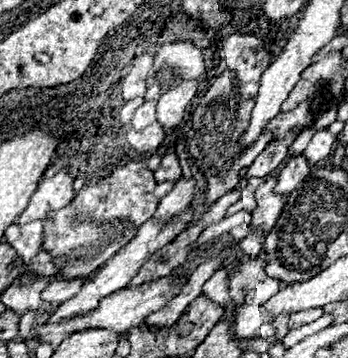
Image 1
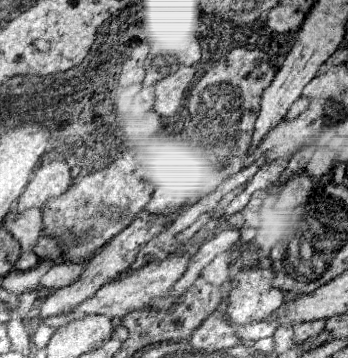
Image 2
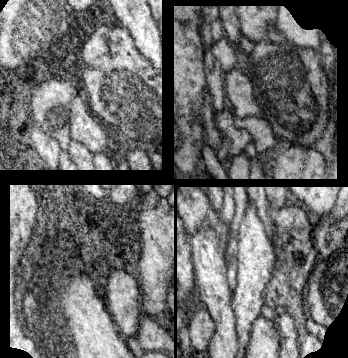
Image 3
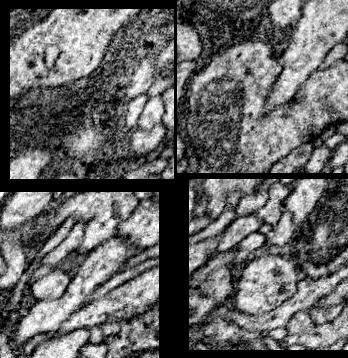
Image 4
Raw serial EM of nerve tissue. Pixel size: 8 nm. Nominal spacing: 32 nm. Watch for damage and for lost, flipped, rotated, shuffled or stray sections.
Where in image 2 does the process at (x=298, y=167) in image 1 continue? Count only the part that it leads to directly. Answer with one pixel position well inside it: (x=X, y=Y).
(x=295, y=193)

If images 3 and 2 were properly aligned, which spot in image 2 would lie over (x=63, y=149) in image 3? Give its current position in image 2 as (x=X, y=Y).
(x=140, y=84)

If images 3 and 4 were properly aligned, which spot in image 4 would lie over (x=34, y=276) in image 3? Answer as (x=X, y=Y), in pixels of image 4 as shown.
(x=27, y=107)

